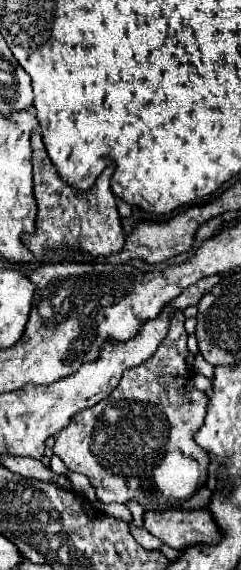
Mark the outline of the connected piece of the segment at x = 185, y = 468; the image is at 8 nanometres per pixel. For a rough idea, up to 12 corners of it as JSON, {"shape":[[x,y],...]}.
{"shape":[[185,316],[57,432],[101,502],[179,508],[207,480]]}

